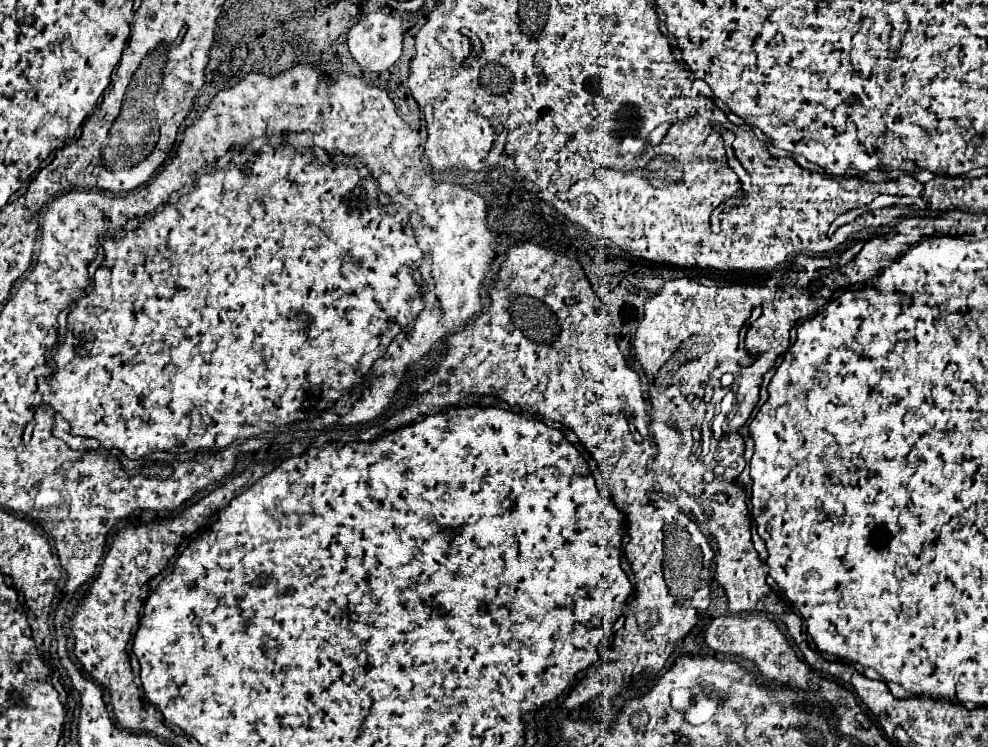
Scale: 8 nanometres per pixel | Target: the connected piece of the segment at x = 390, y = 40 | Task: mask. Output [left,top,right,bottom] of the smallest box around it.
[348,14,402,72]

